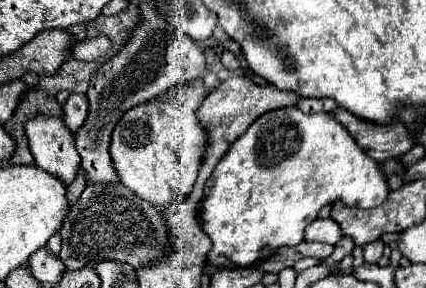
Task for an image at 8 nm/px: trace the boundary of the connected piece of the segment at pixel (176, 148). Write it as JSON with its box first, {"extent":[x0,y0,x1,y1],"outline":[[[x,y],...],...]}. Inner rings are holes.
{"extent":[110,78,208,210],"outline":[[[200,78],[188,82],[188,88],[168,102],[150,100],[124,112],[112,130],[110,156],[118,180],[152,202],[158,210],[168,206],[180,194],[192,192],[202,156],[206,152],[206,132],[196,116],[198,104],[206,98],[208,88]]]}

